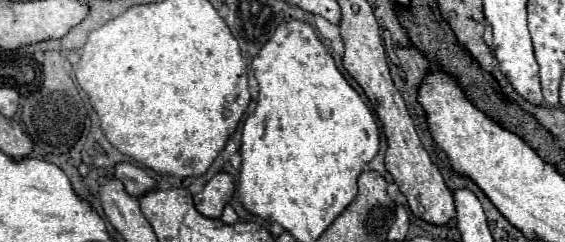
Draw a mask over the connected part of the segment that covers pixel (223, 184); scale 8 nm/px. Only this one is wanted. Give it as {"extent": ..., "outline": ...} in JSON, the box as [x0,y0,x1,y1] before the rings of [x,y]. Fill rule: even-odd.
{"extent":[194,172,234,218],"outline":[[[218,172],[212,180],[194,196],[194,206],[208,218],[220,218],[224,206],[234,194],[234,178],[226,172]]]}

